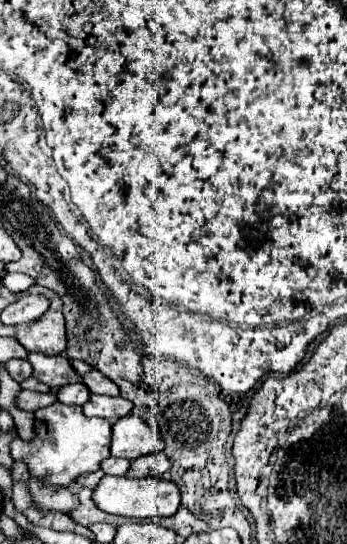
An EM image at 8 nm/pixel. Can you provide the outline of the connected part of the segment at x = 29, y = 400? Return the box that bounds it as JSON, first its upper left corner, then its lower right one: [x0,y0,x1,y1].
[18,390,56,412]

